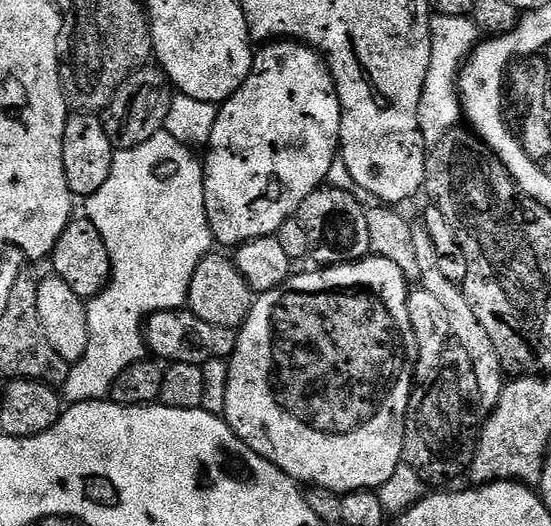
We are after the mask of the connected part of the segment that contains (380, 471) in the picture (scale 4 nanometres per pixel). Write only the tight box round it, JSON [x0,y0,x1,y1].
[222,254,414,494]

